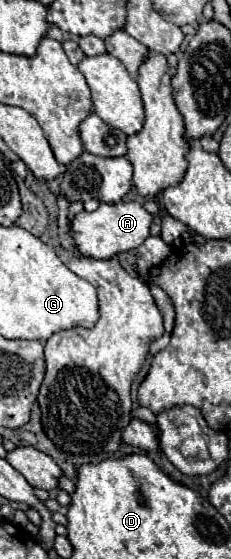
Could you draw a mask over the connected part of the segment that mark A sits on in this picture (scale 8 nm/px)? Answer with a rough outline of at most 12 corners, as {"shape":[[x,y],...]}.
{"shape":[[141,202],[79,212],[69,234],[91,258],[139,248],[153,214]]}

